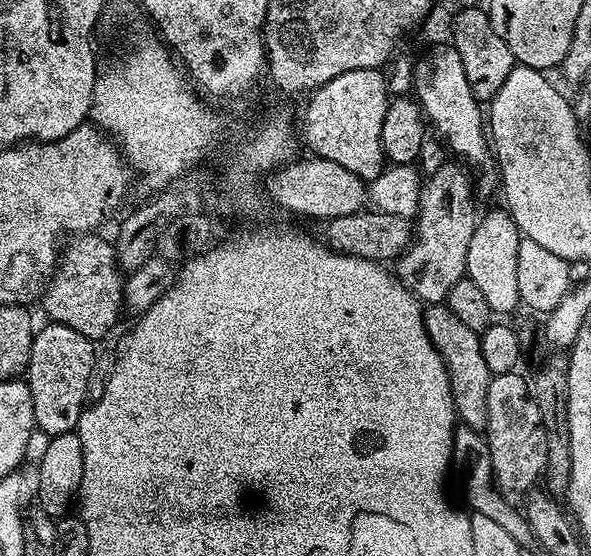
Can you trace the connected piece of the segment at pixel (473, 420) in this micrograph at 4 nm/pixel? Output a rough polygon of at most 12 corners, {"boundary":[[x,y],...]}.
{"boundary":[[447,303],[424,308],[424,325],[448,371],[461,425],[488,423],[493,375],[480,333]]}

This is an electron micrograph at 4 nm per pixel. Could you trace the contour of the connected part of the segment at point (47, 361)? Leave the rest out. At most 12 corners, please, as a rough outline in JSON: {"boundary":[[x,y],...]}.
{"boundary":[[45,323],[26,379],[36,428],[73,431],[97,345]]}

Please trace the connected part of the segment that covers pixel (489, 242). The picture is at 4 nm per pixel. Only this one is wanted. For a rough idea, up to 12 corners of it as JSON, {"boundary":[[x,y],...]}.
{"boundary":[[507,210],[476,221],[466,276],[493,314],[521,307],[518,246]]}

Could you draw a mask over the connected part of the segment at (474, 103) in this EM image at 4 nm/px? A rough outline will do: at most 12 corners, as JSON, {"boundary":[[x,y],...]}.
{"boundary":[[451,42],[414,64],[425,121],[465,165],[490,160],[482,104]]}

